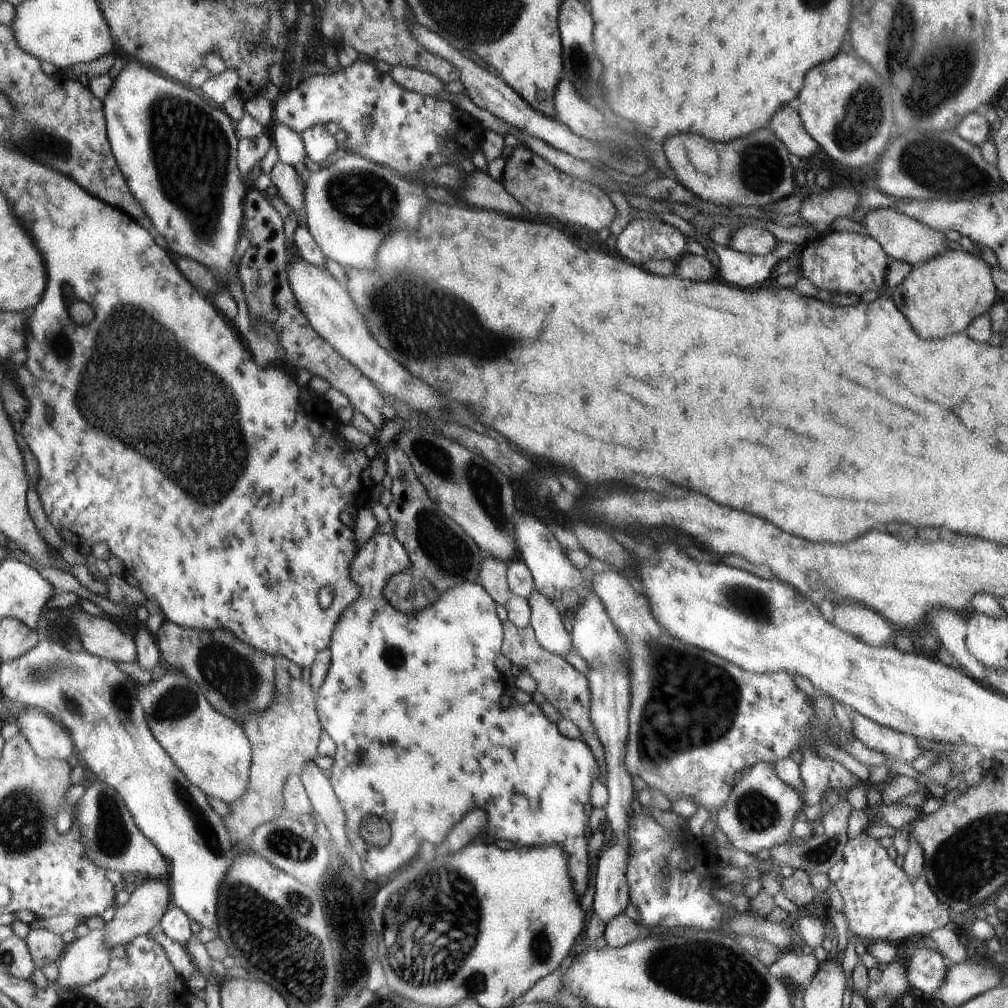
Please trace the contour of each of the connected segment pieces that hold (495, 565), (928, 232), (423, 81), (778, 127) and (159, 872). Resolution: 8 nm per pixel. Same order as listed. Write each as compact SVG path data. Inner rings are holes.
M486 554L480 567L480 582L484 590L489 592L492 600L498 604L506 604L512 596L507 583L507 566L509 563Z
M896 209L869 210L863 222L866 223L867 234L880 243L890 259L908 263L913 267L928 262L948 250L945 235L923 222L899 213Z
M403 66L389 68L391 70L386 70L390 73L392 80L397 82L398 86L410 92L436 97L438 92L442 92L442 90L446 91L446 84L429 72Z
M795 105L782 107L772 117L768 127L776 133L789 154L798 158L810 158L818 152L818 143L806 132Z
M103 782L86 788L77 806L77 819L81 826L87 857L99 867L131 878L140 872L149 876L148 879L163 879L168 876L168 863L154 843L136 826L118 793Z

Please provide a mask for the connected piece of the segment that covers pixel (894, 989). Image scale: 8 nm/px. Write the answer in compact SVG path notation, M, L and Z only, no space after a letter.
M898 952L896 960L881 967L881 976L878 982L869 983L866 998L874 1000L880 995L892 997L895 1002L902 997L904 992L911 991L905 973L905 960L907 953Z

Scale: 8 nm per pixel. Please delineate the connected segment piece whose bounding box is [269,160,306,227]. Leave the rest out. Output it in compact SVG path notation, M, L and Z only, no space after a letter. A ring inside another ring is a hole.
M279 160L274 164L269 173L272 184L278 189L280 197L293 210L295 217L299 220L299 226L305 224L305 202L303 201L304 176L297 178L293 164Z

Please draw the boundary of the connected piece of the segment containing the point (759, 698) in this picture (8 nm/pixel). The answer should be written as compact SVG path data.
M618 570L592 572L588 582L589 587L603 602L603 607L616 630L629 646L627 665L631 684L631 707L624 766L631 777L642 778L650 789L661 792L671 801L688 798L696 806L702 806L714 815L728 802L738 776L751 766L761 762L773 765L776 761L788 758L794 750L800 751L806 746L812 749L815 755L818 754L818 744L812 737L814 726L830 744L837 746L838 742L850 742L854 736L870 747L870 750L878 751L886 758L902 759L911 763L923 753L916 737L886 728L854 709L848 709L852 720L851 733L842 730L835 714L831 716L827 729L821 718L818 718L812 700L794 683L789 672L753 673L714 654L706 654L699 648L692 648L680 642L654 620L646 597Z

